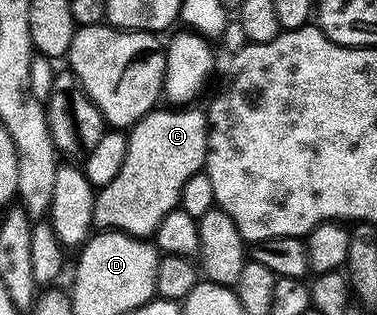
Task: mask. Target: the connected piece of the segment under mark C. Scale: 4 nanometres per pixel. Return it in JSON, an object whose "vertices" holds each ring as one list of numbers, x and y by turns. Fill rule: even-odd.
{"vertices":[[159,109,144,117,135,127,128,131,128,158,124,169,120,169,112,185,97,192,98,200,94,210,94,226,102,231,123,231,134,239,153,240,158,234,160,225,168,213,179,210,182,205,184,185,192,177,203,174,206,159,210,156,210,120,207,112,198,109]]}

